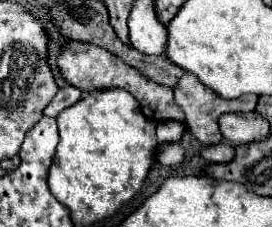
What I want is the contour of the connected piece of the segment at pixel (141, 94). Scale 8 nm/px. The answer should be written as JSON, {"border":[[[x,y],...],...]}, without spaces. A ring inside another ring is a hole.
{"border":[[[68,41],[64,43],[64,47],[60,49],[60,55],[56,59],[56,65],[60,69],[60,75],[74,87],[78,87],[80,91],[96,91],[96,89],[104,89],[104,87],[122,87],[126,91],[130,91],[144,115],[150,119],[150,121],[168,121],[168,119],[174,119],[174,121],[184,121],[184,113],[182,109],[176,105],[174,101],[174,93],[170,87],[166,85],[158,85],[158,83],[152,83],[150,79],[146,79],[144,75],[140,75],[136,69],[132,69],[130,65],[126,65],[122,59],[118,59],[116,55],[108,53],[106,49],[102,47],[96,47],[92,43],[86,43],[86,41]]]}

